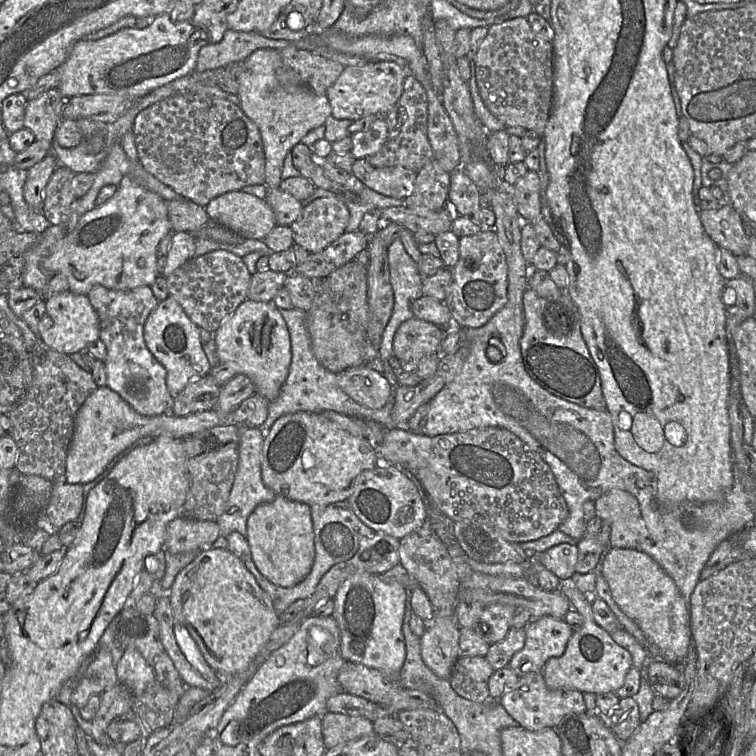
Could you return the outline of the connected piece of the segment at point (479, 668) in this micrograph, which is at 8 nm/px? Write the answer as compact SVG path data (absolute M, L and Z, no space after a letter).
M459 657L449 677L453 690L476 703L490 699L488 682L494 669L485 657Z

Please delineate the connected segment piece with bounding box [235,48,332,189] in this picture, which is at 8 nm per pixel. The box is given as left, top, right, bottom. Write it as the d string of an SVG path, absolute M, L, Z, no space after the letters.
M261 48L235 65L235 78L239 85L240 108L258 127L265 153L265 185L270 189L280 188L281 174L286 154L311 130L323 125L331 114L331 105L326 95L319 95L304 85L284 85L279 82L276 71L281 66L278 50Z

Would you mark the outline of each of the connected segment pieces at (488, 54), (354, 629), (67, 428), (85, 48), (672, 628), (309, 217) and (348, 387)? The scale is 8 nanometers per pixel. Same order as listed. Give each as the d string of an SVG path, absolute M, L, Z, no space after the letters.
M517 17L506 20L502 23L488 27L488 34L481 43L476 55L476 78L480 96L487 109L497 117L506 128L512 126L521 126L529 131L534 131L543 136L547 121L550 116L553 103L553 84L554 84L554 46L553 42L549 42L535 33L526 17Z
M356 573L340 585L333 599L331 616L339 628L342 658L379 670L391 680L398 679L406 655L402 632L406 587L398 581L386 581L377 574Z
M42 340L31 348L32 381L24 396L8 414L12 435L18 447L15 469L24 475L38 475L53 484L67 483L66 459L75 417L84 401L98 385L90 372L79 367L69 355L58 352Z
M167 14L158 15L153 17L150 24L143 29L122 28L98 40L77 41L65 62L57 68L60 74L60 83L57 88L66 98L113 94L139 101L156 88L195 71L199 50L207 44L209 44L207 32L195 26L192 21L176 19Z
M637 549L608 550L597 571L607 581L612 597L622 612L631 618L660 650L660 658L653 660L662 660L680 667L691 648L692 634L689 607L673 579L650 556Z
M337 197L318 198L305 207L290 227L294 243L318 253L345 233L350 213Z
M365 364L337 375L337 384L356 403L369 409L380 409L389 400L392 386L378 371Z

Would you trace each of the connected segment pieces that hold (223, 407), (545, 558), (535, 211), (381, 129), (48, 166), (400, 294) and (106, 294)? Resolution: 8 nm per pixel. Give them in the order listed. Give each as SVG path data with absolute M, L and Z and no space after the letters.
M236 374L221 386L218 401L212 410L218 412L219 416L227 416L254 393L255 387L252 381L244 374Z
M559 544L539 553L538 561L560 580L571 579L576 573L578 547L577 545Z
M528 170L514 185L514 196L518 213L523 221L533 221L541 214L540 177Z
M385 115L377 117L366 131L349 135L352 140L351 154L355 159L365 158L378 152L388 137Z
M49 153L28 170L24 185L24 199L34 211L42 211L44 190L57 167L56 156Z
M395 238L388 247L388 264L394 305L380 346L377 348L382 363L389 363L393 355L393 339L398 327L414 317L411 310L412 302L423 296L423 278L417 263L406 252L400 238Z
M95 285L87 294L100 322L100 340L104 342L107 356L104 360L107 373L107 387L118 393L138 414L146 417L171 413L174 397L166 386L166 369L155 359L146 346L144 324L159 303L150 286L141 286L131 290L113 290Z

